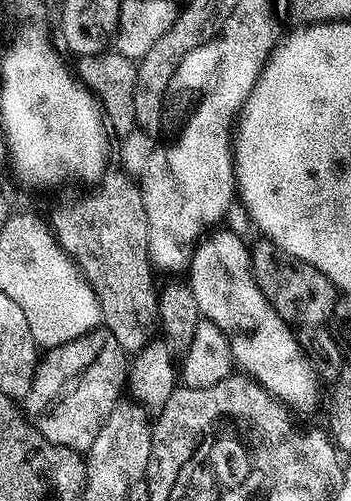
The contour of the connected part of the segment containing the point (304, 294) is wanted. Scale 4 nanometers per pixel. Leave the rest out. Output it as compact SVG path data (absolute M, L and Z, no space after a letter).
M268 240L252 243L251 246L251 269L253 279L263 292L263 296L275 308L275 312L290 327L300 328L302 326L320 326L332 313L335 301L335 287L333 281L319 268L283 252L275 243Z

